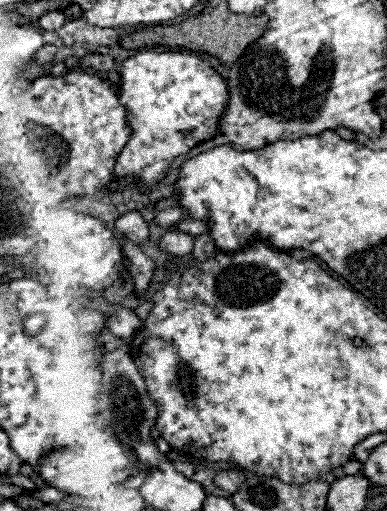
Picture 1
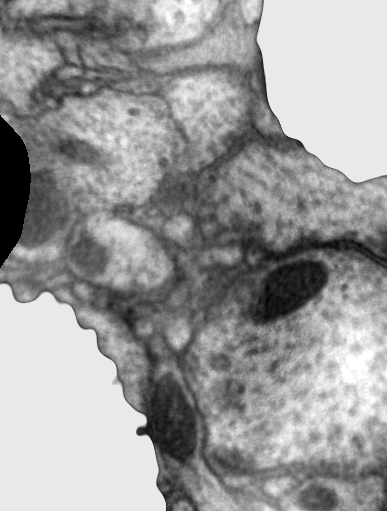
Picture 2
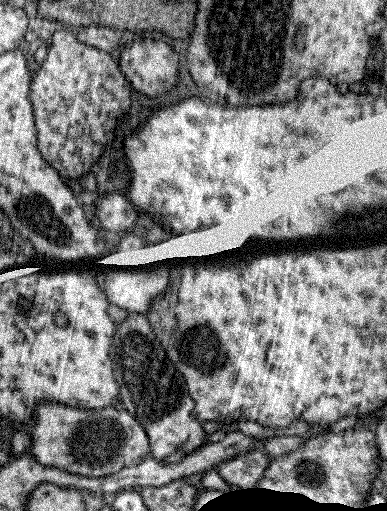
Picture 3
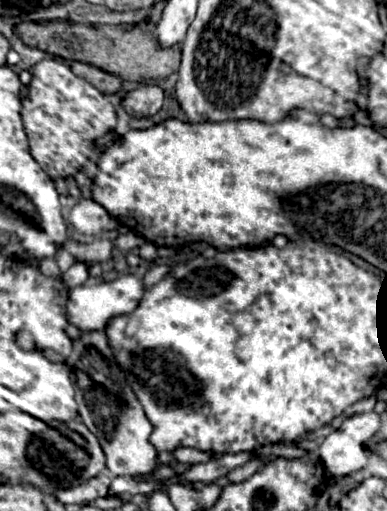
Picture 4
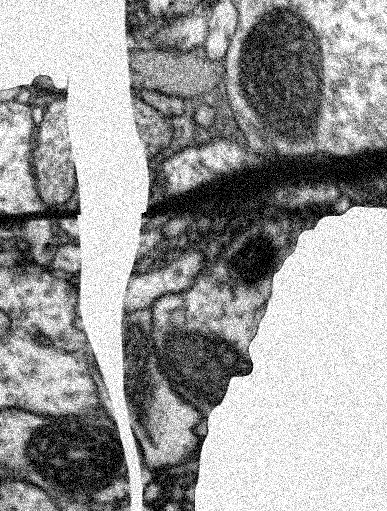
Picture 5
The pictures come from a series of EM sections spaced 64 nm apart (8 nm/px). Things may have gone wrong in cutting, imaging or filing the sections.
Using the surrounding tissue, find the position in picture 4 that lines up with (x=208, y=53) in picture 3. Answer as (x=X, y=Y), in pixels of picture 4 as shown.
(x=194, y=81)

